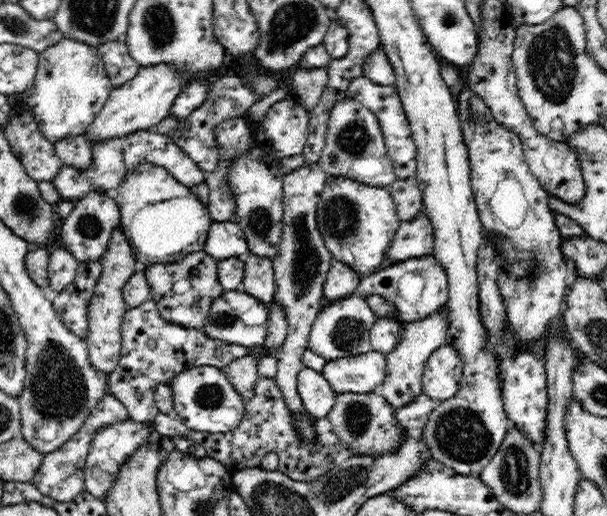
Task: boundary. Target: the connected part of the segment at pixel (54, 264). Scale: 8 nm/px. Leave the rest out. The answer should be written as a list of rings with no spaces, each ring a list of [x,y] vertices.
[[[65,247],[54,250],[48,264],[49,287],[59,292],[69,286],[77,276],[79,263]]]

